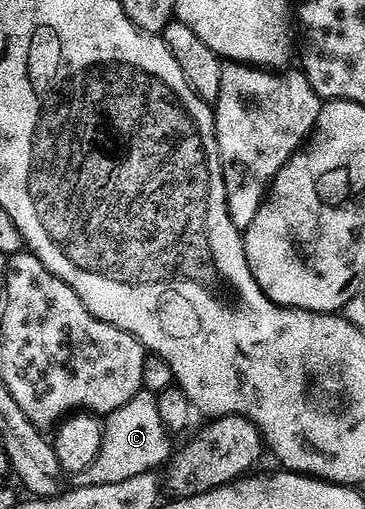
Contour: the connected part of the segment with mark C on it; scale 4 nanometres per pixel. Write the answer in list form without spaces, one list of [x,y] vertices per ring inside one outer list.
[[[143,392],[137,394],[124,408],[109,415],[104,422],[102,453],[96,456],[90,469],[77,475],[77,485],[120,484],[124,480],[132,480],[141,474],[149,474],[165,467],[172,457],[172,435],[166,431],[166,425],[159,414],[157,397],[149,392]]]

